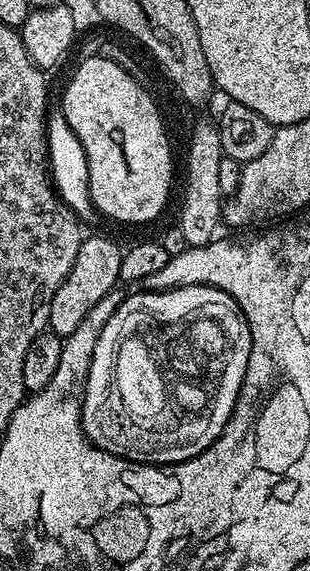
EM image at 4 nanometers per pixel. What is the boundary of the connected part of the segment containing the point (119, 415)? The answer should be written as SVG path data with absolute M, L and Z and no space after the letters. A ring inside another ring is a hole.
M187 285L181 289L166 289L163 293L139 292L133 297L132 294L125 296L124 301L114 311L114 315L110 315L110 323L102 327L102 335L98 335L98 347L94 347L94 359L88 368L88 382L84 392L80 422L88 440L100 449L106 450L107 453L113 453L124 457L127 461L137 461L143 465L176 465L179 461L196 457L202 451L206 451L206 447L214 444L226 427L234 403L238 399L238 391L242 387L242 379L246 375L246 367L250 359L252 346L250 327L238 303L234 303L234 299L226 295L226 291L215 289L212 285Z

